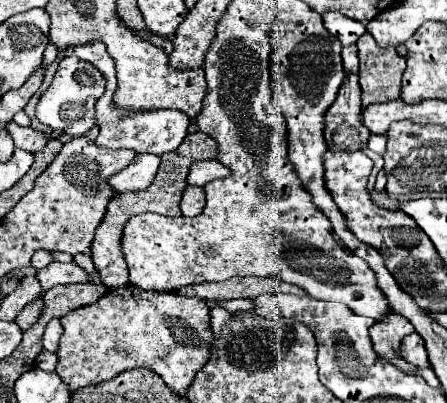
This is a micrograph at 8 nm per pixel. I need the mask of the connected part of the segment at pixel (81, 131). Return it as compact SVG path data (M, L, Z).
M68 55L60 63L52 85L42 95L36 107L36 117L40 123L64 131L68 137L82 137L96 125L96 101L104 95L104 91L106 91L104 75L92 63L86 63L76 55Z

